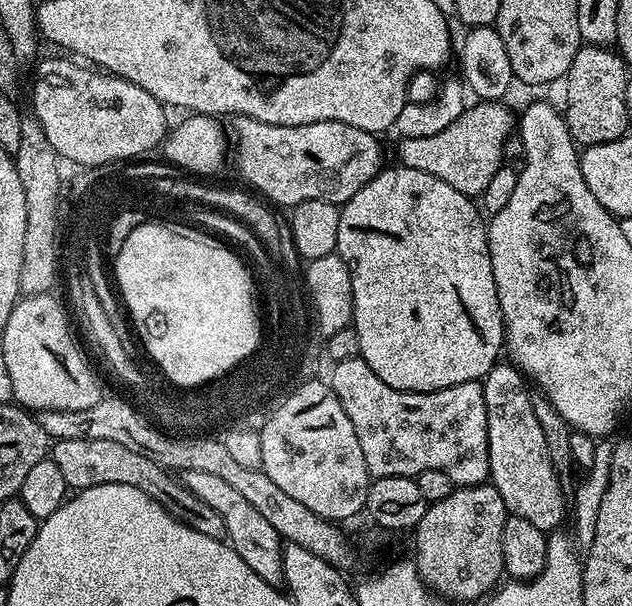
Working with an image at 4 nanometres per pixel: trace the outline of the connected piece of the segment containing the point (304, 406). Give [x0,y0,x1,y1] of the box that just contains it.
[258,379,373,523]

